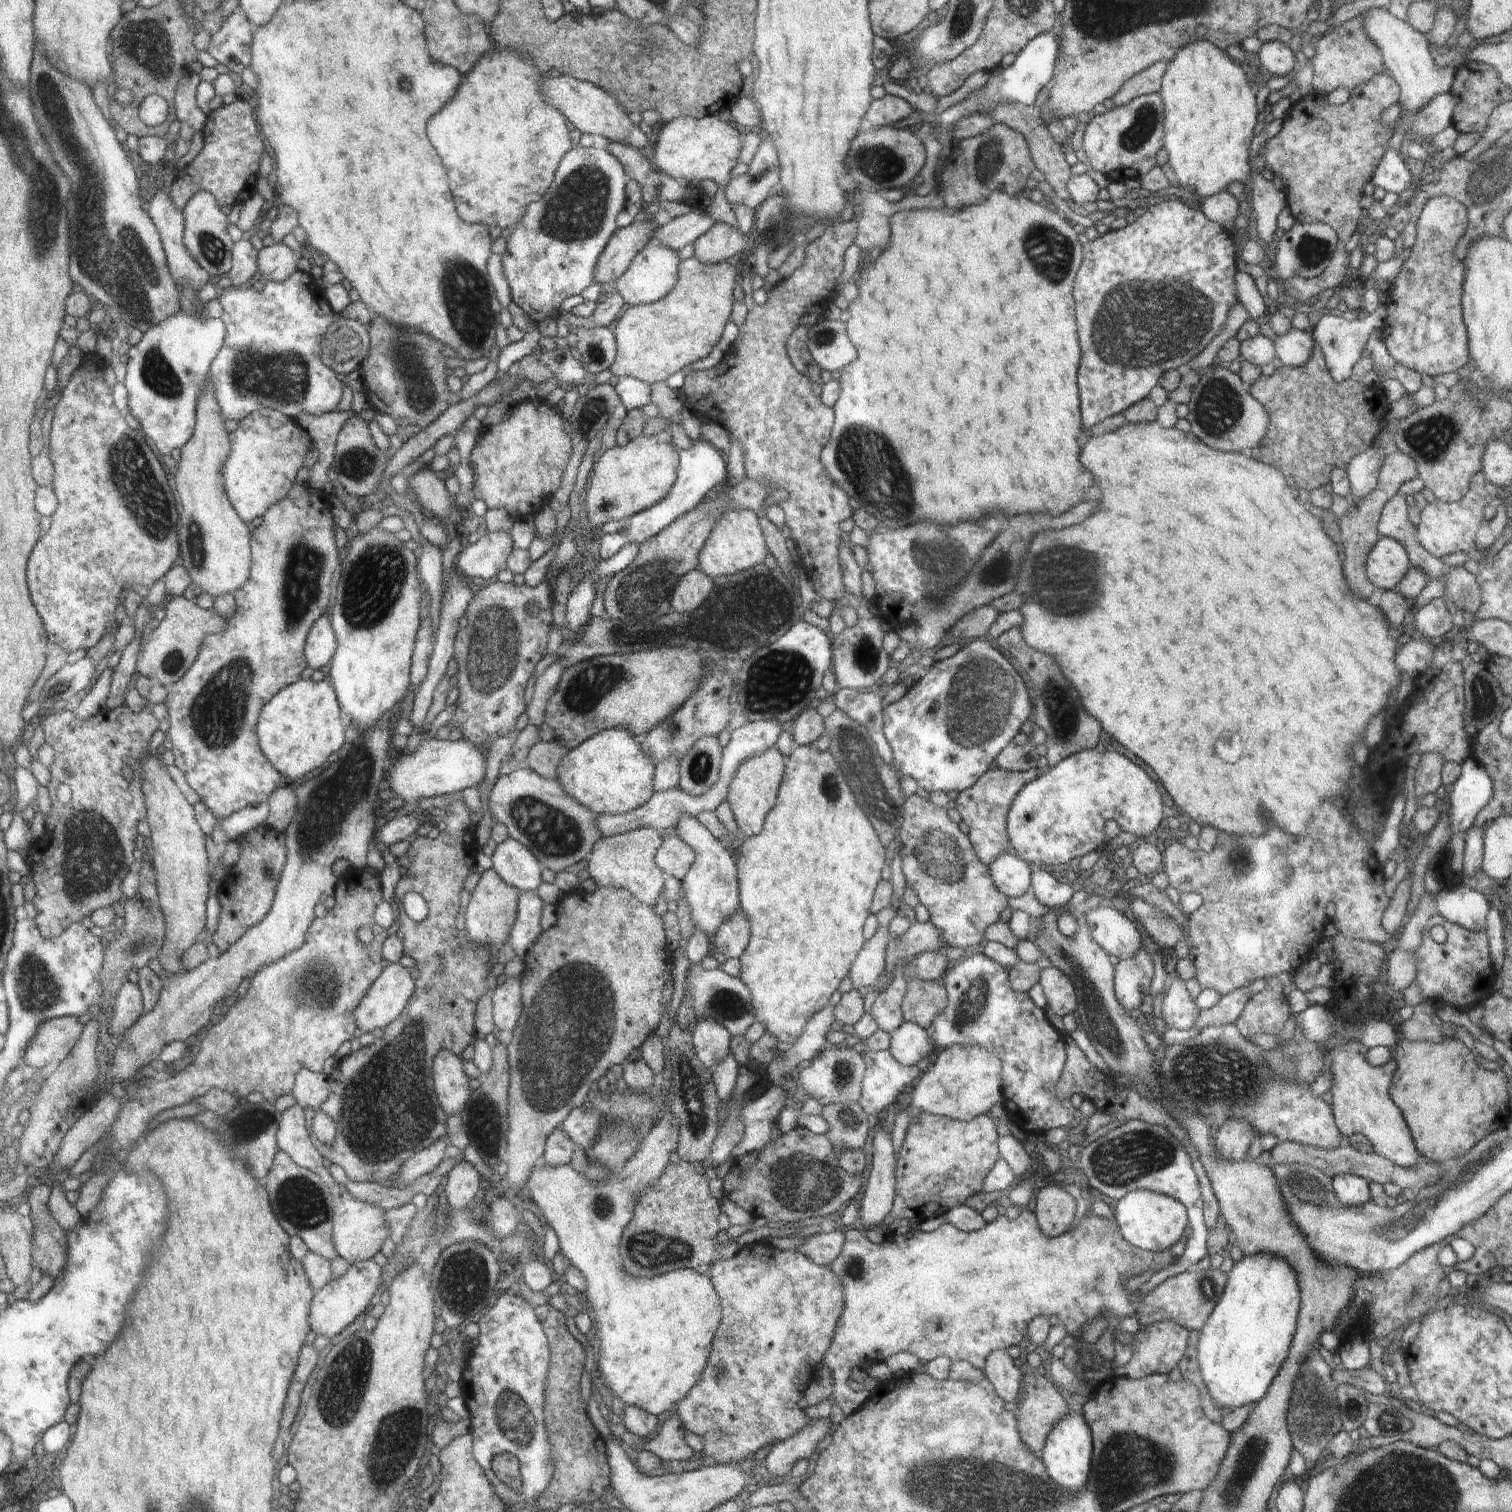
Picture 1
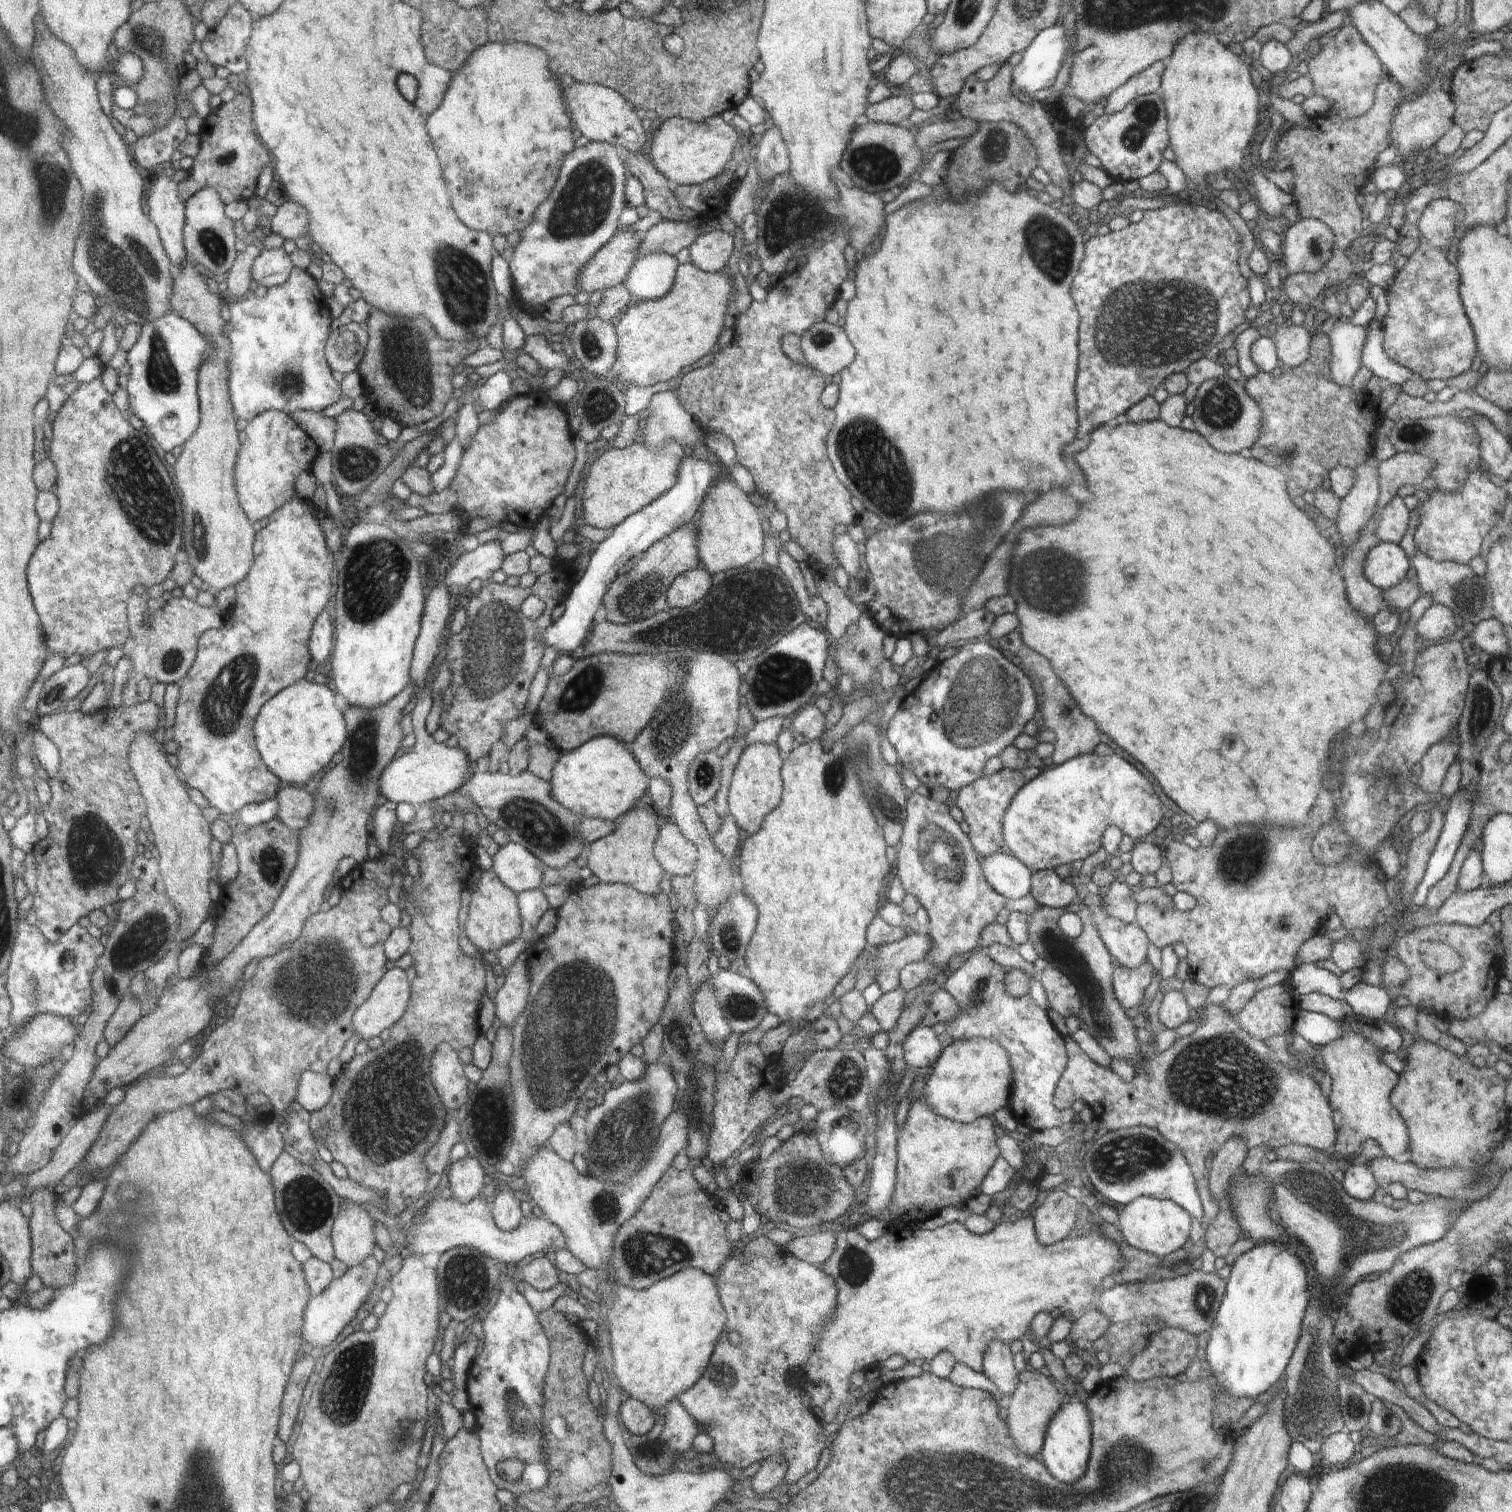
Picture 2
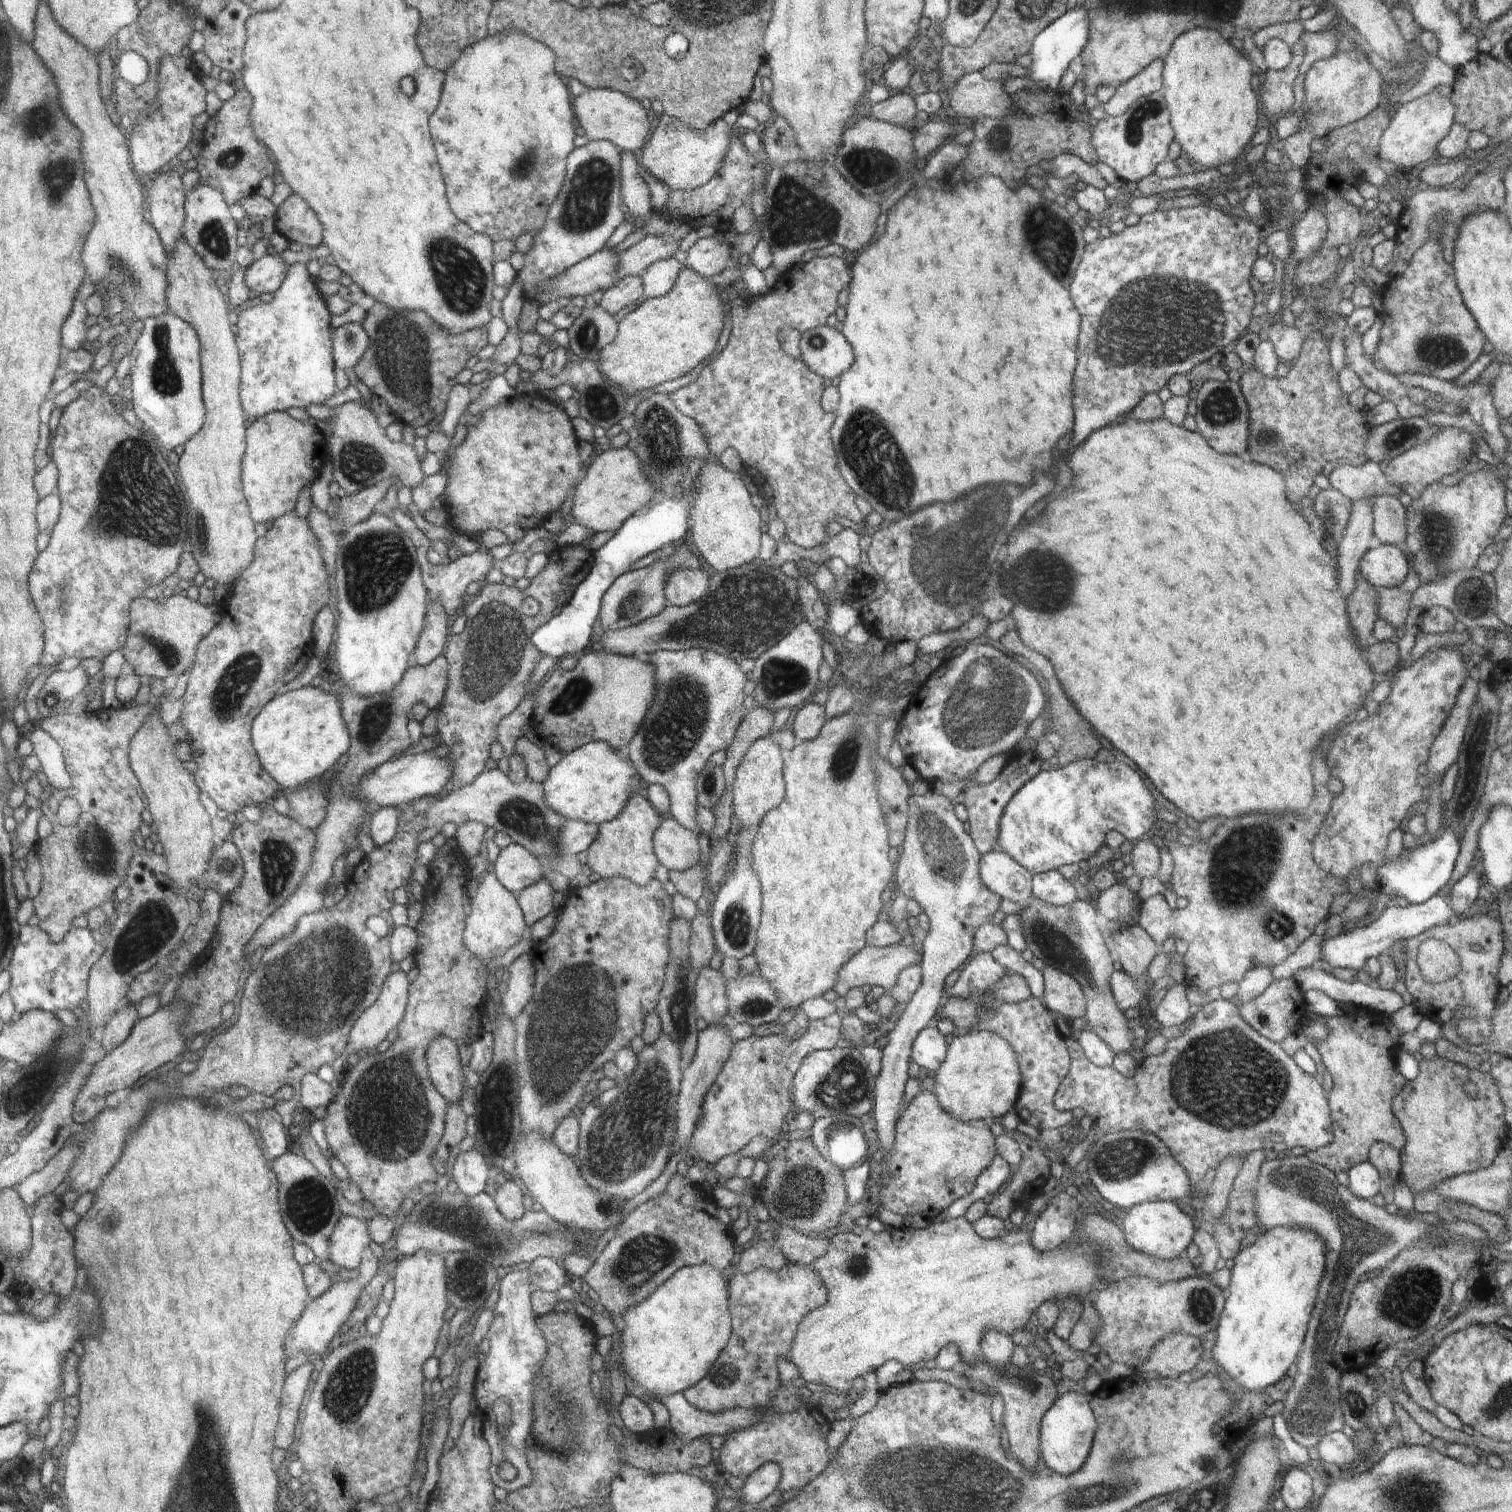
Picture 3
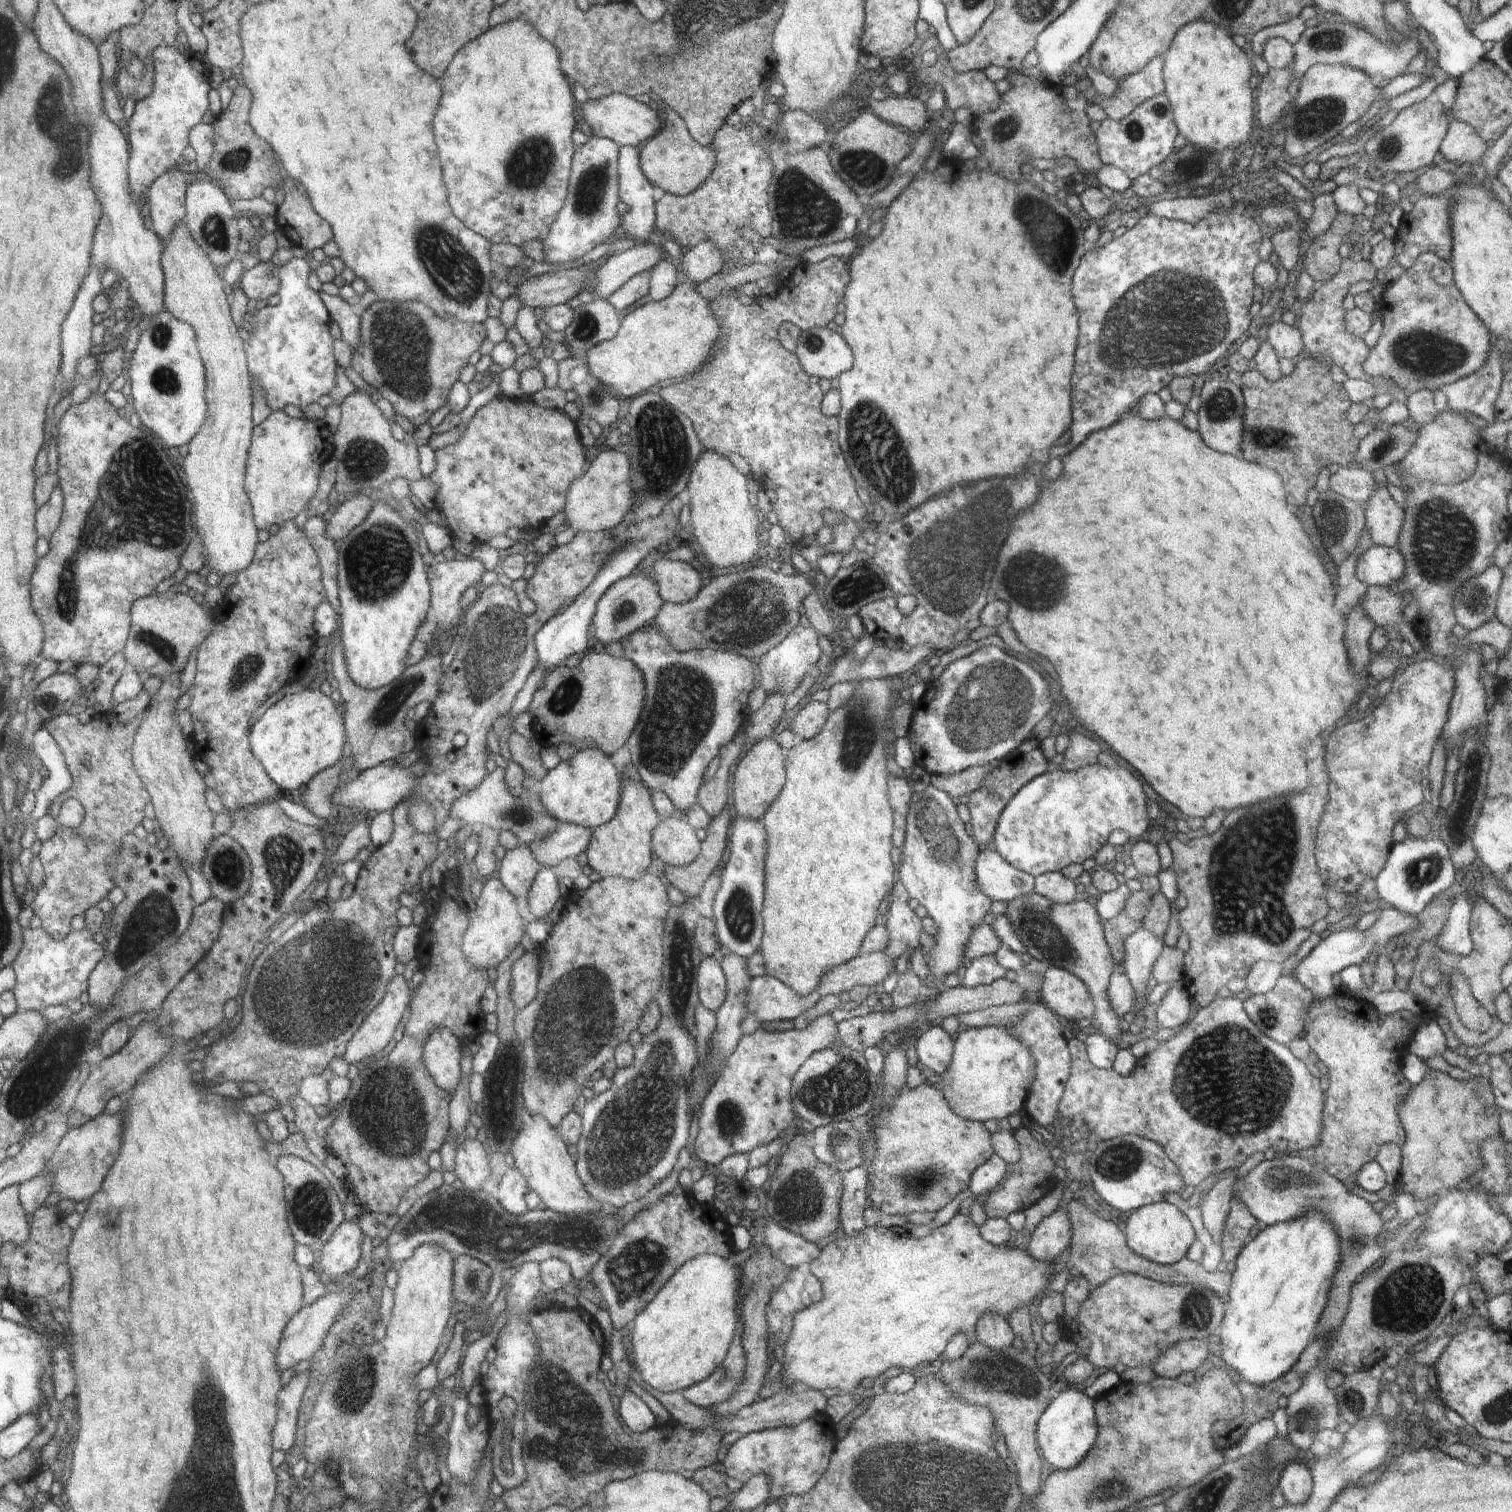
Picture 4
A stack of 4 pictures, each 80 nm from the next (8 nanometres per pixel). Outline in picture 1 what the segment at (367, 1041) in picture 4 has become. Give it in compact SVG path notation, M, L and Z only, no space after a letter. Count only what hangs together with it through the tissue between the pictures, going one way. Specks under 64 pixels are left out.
M389 963L384 973L375 981L375 985L362 999L356 1011L356 1021L364 1033L370 1033L374 1028L388 1027L402 1015L414 991L414 980L410 978L410 970L403 968L400 963Z

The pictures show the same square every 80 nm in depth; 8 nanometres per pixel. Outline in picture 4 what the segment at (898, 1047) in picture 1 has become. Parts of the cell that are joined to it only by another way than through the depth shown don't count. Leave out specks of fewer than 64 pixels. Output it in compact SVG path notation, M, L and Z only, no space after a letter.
M940 1024L929 1026L918 1033L916 1047L919 1062L938 1075L952 1062L954 1042Z

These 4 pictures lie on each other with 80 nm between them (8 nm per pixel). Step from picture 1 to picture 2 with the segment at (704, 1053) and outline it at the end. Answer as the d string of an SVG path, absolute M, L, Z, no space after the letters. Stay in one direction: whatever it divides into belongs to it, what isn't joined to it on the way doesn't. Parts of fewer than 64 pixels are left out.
M705 979L693 994L693 1014L695 1015L696 1030L704 1041L710 1041L719 1047L724 1044L731 1033L730 1025L714 998L713 988Z

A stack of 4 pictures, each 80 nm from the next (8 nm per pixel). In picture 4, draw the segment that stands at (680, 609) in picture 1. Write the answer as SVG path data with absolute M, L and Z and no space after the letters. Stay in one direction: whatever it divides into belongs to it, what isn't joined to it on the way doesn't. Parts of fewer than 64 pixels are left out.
M660 558L652 566L652 578L659 585L659 597L663 602L684 604L696 598L702 588L700 572L690 563Z

